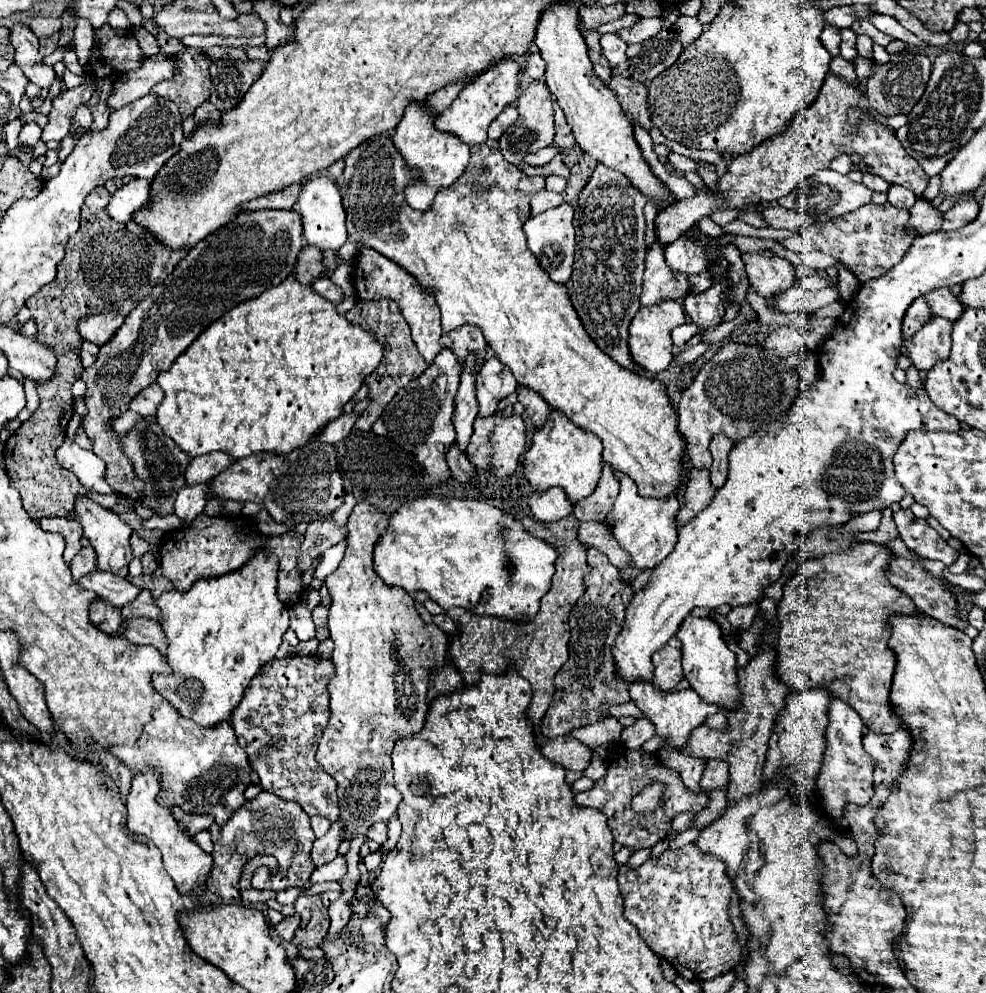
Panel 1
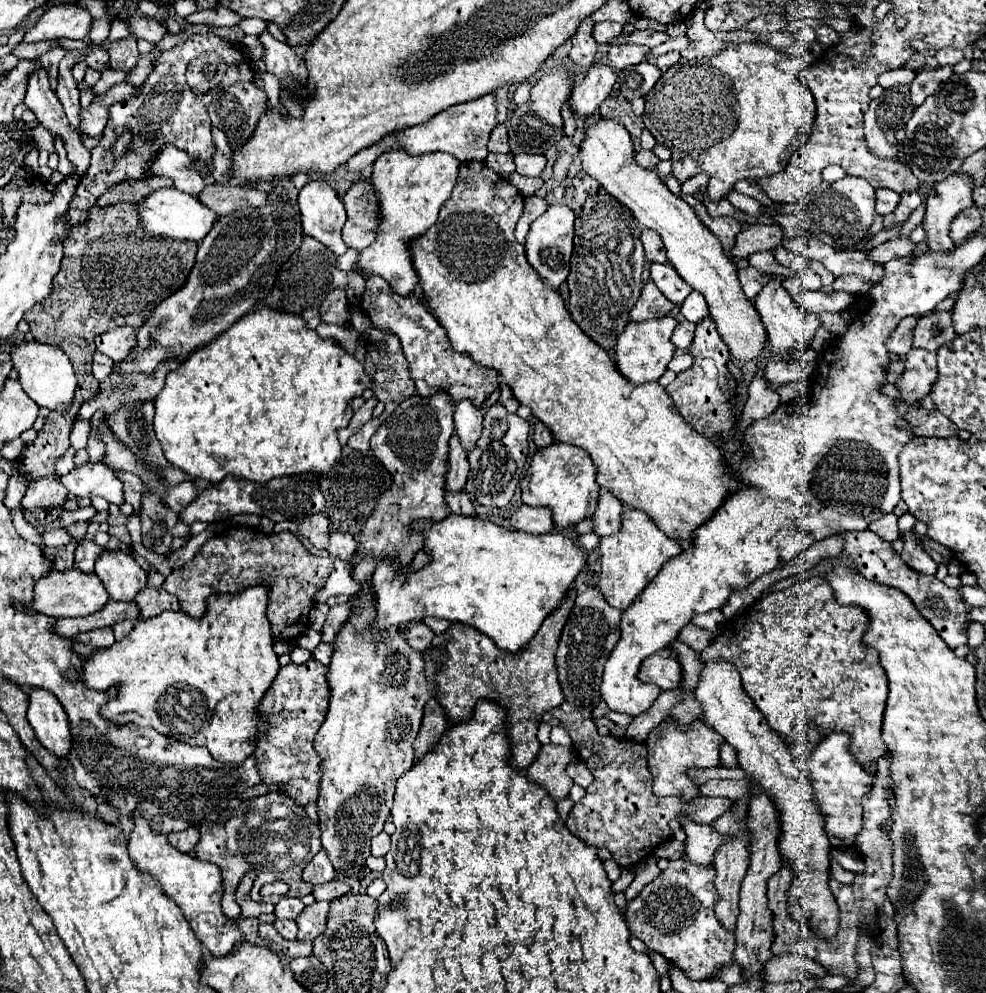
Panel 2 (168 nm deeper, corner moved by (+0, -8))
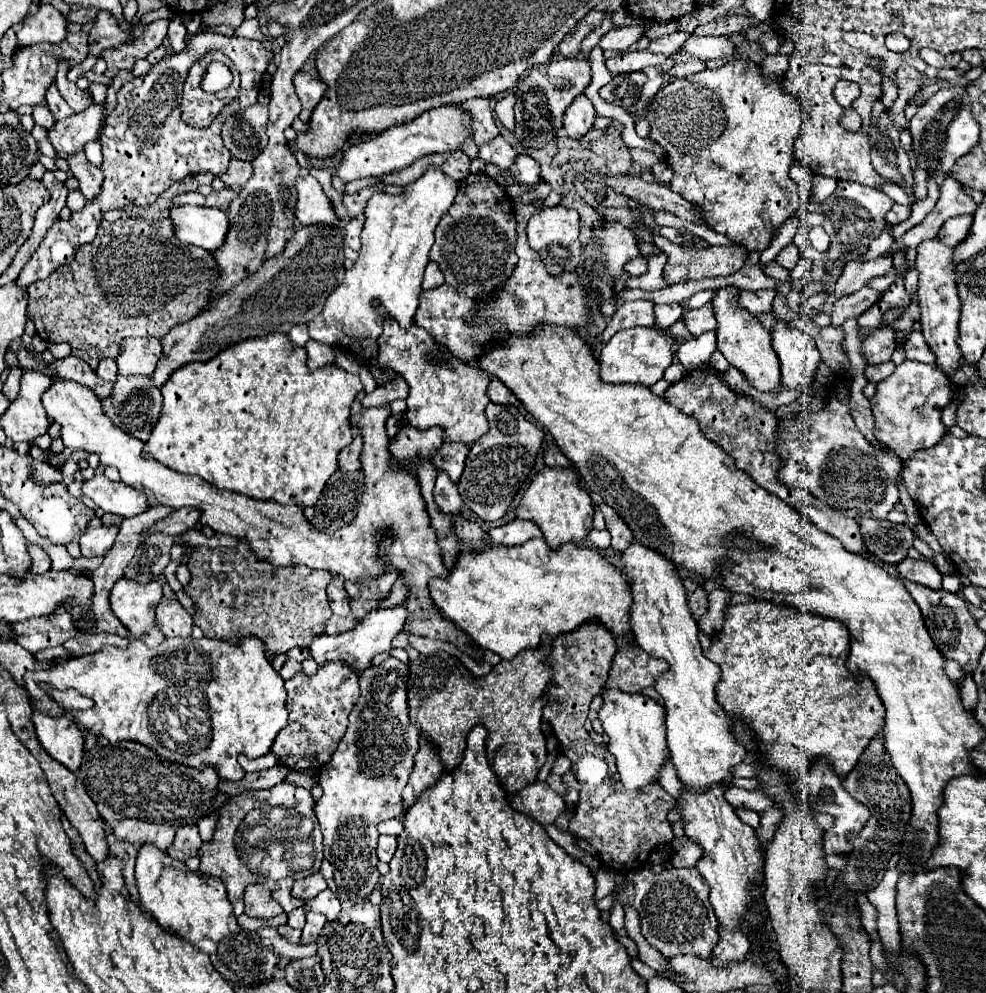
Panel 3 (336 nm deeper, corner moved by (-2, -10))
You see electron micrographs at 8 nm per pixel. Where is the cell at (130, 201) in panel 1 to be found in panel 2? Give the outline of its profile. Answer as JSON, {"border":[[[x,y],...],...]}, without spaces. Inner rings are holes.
{"border":[[[162,188],[146,196],[142,202],[138,202],[138,210],[142,216],[142,226],[148,228],[148,232],[168,236],[174,240],[194,240],[200,242],[212,228],[216,220],[216,212],[206,208],[196,196],[184,194],[176,188]]]}

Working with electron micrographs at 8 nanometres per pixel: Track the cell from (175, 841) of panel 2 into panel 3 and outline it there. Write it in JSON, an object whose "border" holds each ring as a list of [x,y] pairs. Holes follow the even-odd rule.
{"border":[[[192,824],[192,826],[182,826],[178,832],[176,832],[176,838],[172,842],[172,846],[166,850],[174,860],[182,860],[186,862],[188,858],[196,856],[198,854],[198,848],[200,848],[202,840],[200,840],[200,834],[198,834],[198,826]]]}

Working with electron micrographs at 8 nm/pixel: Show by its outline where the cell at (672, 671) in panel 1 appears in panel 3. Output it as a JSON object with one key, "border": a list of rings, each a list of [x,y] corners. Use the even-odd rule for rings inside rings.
{"border":[[[640,646],[620,648],[612,664],[606,686],[620,688],[624,692],[640,692],[656,684],[656,678],[668,670],[668,664],[660,658],[652,658]]]}

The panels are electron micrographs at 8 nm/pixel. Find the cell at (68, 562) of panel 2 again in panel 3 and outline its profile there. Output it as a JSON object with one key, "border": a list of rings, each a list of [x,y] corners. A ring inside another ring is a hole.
{"border":[[[28,542],[28,552],[30,552],[30,556],[32,556],[32,568],[30,568],[32,574],[44,574],[44,572],[50,570],[52,562],[50,562],[48,554],[46,554],[40,546]]]}

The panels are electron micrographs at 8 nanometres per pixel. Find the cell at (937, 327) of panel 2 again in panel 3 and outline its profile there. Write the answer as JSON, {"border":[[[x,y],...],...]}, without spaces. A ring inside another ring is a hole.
{"border":[[[910,332],[906,338],[906,358],[918,360],[918,362],[936,362],[936,356],[932,354],[930,346],[924,342],[922,332]]]}

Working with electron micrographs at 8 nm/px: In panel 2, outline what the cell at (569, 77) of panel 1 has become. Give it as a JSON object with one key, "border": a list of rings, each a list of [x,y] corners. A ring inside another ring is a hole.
{"border":[[[598,116],[586,122],[586,138],[580,146],[580,158],[584,170],[594,176],[602,188],[618,198],[634,218],[644,226],[660,234],[668,262],[680,274],[680,278],[702,292],[712,320],[716,322],[718,334],[728,346],[730,354],[740,362],[758,360],[766,346],[766,330],[754,304],[744,296],[744,290],[736,278],[736,266],[724,254],[720,240],[696,218],[694,210],[680,198],[674,196],[654,170],[638,168],[634,160],[634,146],[628,130],[620,122],[606,122]]]}

